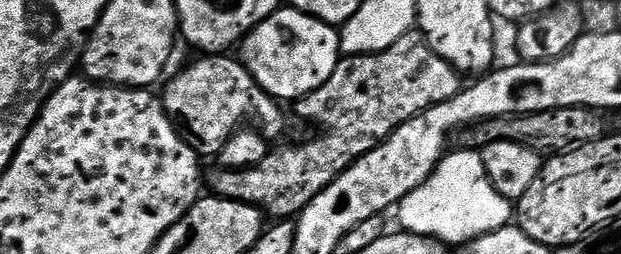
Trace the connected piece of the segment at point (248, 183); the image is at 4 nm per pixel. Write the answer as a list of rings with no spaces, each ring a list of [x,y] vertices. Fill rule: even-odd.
[[[411,30],[404,34],[392,46],[381,50],[370,50],[365,54],[346,54],[339,59],[336,70],[332,70],[332,78],[324,82],[312,94],[302,97],[293,105],[294,112],[302,120],[323,128],[319,136],[306,140],[303,144],[286,144],[283,148],[267,151],[264,162],[251,168],[237,170],[217,170],[209,173],[208,188],[213,195],[223,196],[226,200],[239,200],[259,208],[262,213],[270,218],[294,218],[304,211],[308,202],[320,194],[344,170],[348,170],[364,154],[368,154],[377,144],[383,144],[387,138],[404,122],[413,116],[420,115],[424,110],[436,106],[440,102],[448,102],[457,92],[464,87],[463,77],[444,58],[437,56],[426,45],[421,32]]]

